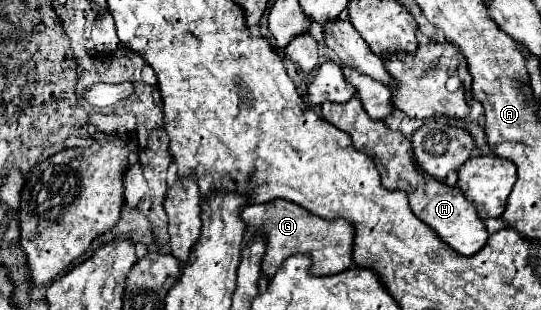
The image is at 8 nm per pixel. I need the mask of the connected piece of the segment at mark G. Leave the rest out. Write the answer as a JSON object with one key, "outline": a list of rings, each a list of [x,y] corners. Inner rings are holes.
{"outline":[[[271,200],[267,204],[249,204],[241,210],[241,220],[247,224],[247,232],[251,238],[261,236],[267,244],[265,256],[261,262],[261,274],[265,280],[271,280],[279,268],[279,264],[293,256],[305,254],[311,258],[311,274],[339,274],[353,266],[351,246],[353,246],[353,226],[345,220],[323,220],[299,204],[289,200]]]}

